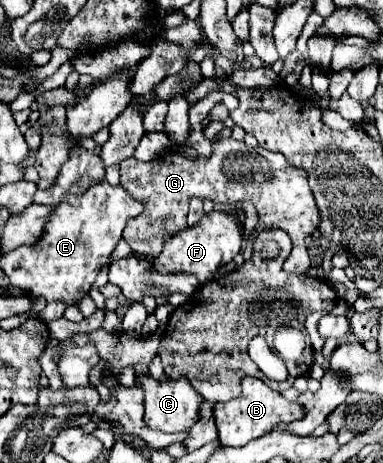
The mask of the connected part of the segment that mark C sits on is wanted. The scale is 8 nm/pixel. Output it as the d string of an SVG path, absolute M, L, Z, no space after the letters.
M151 377L137 379L143 383L145 389L145 425L149 429L159 429L165 433L187 433L197 421L199 421L199 407L203 403L203 397L187 383L187 379L179 381L167 381L167 383L157 383Z

